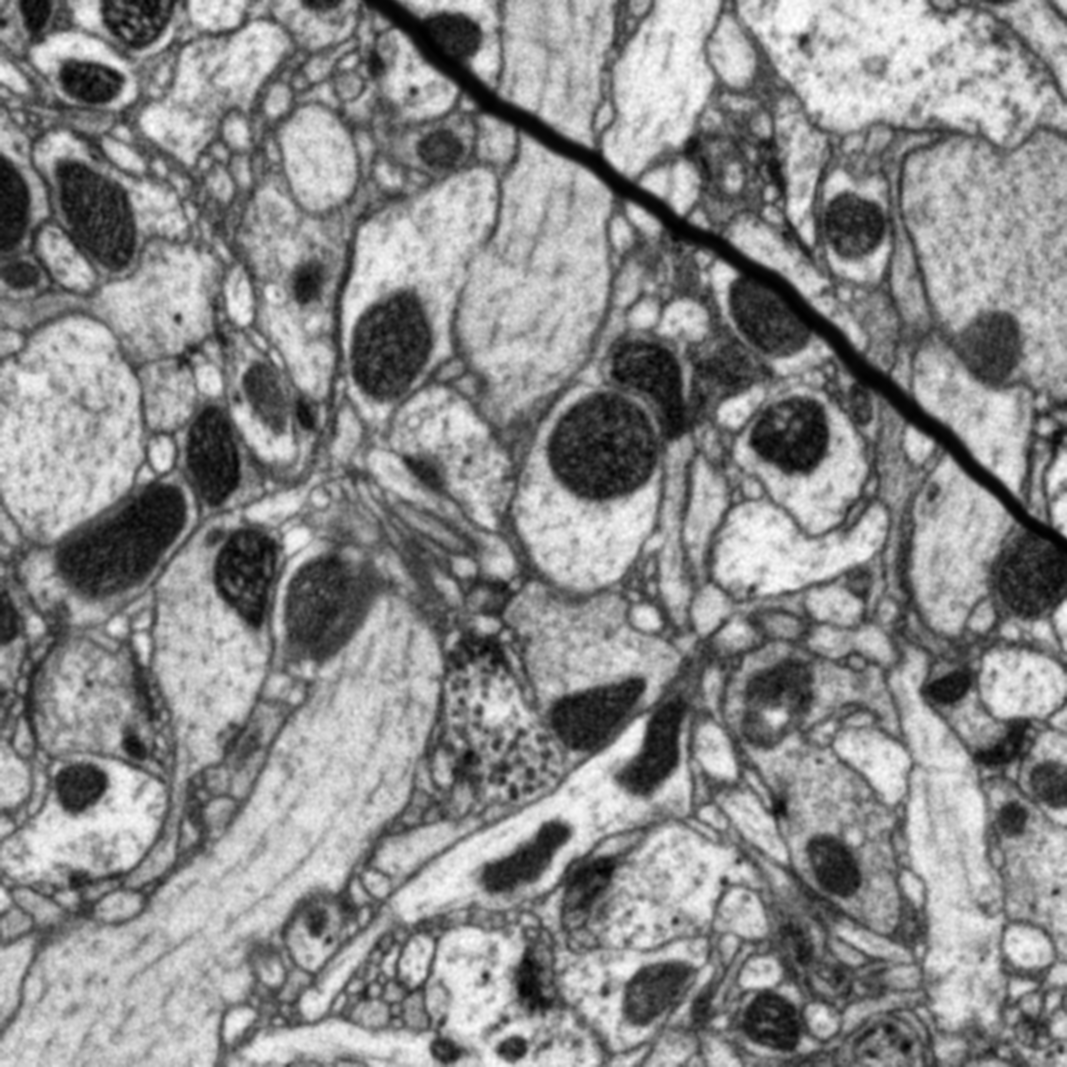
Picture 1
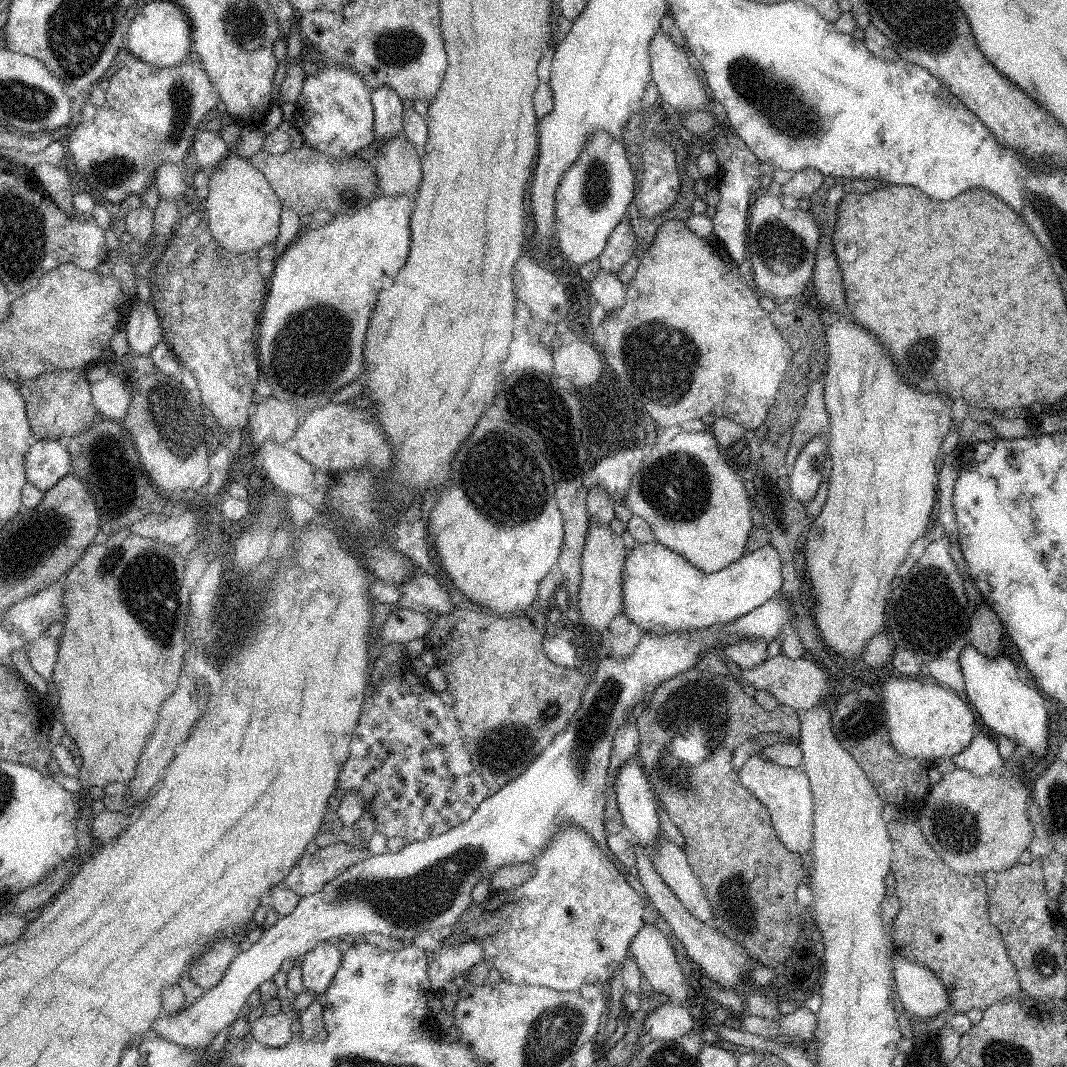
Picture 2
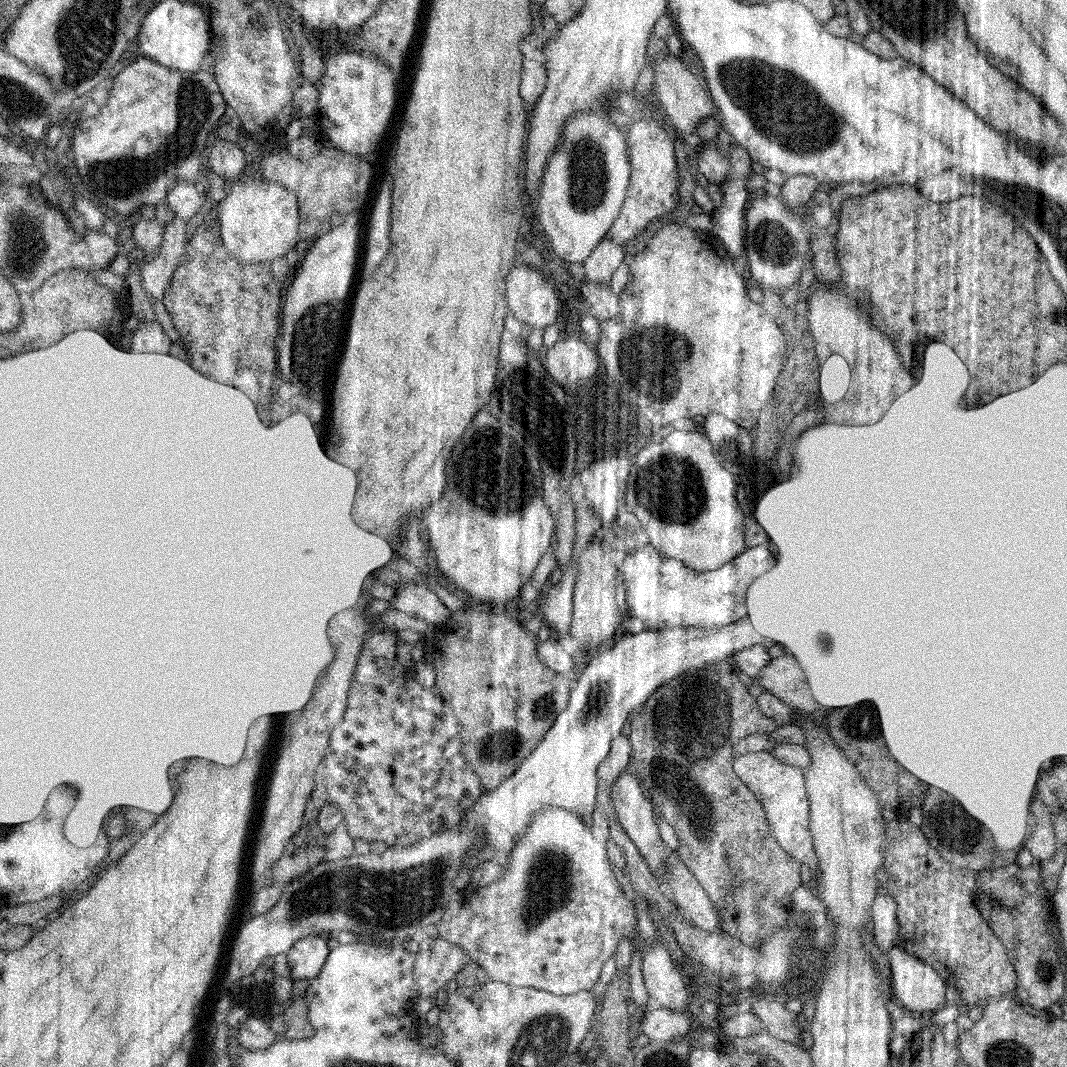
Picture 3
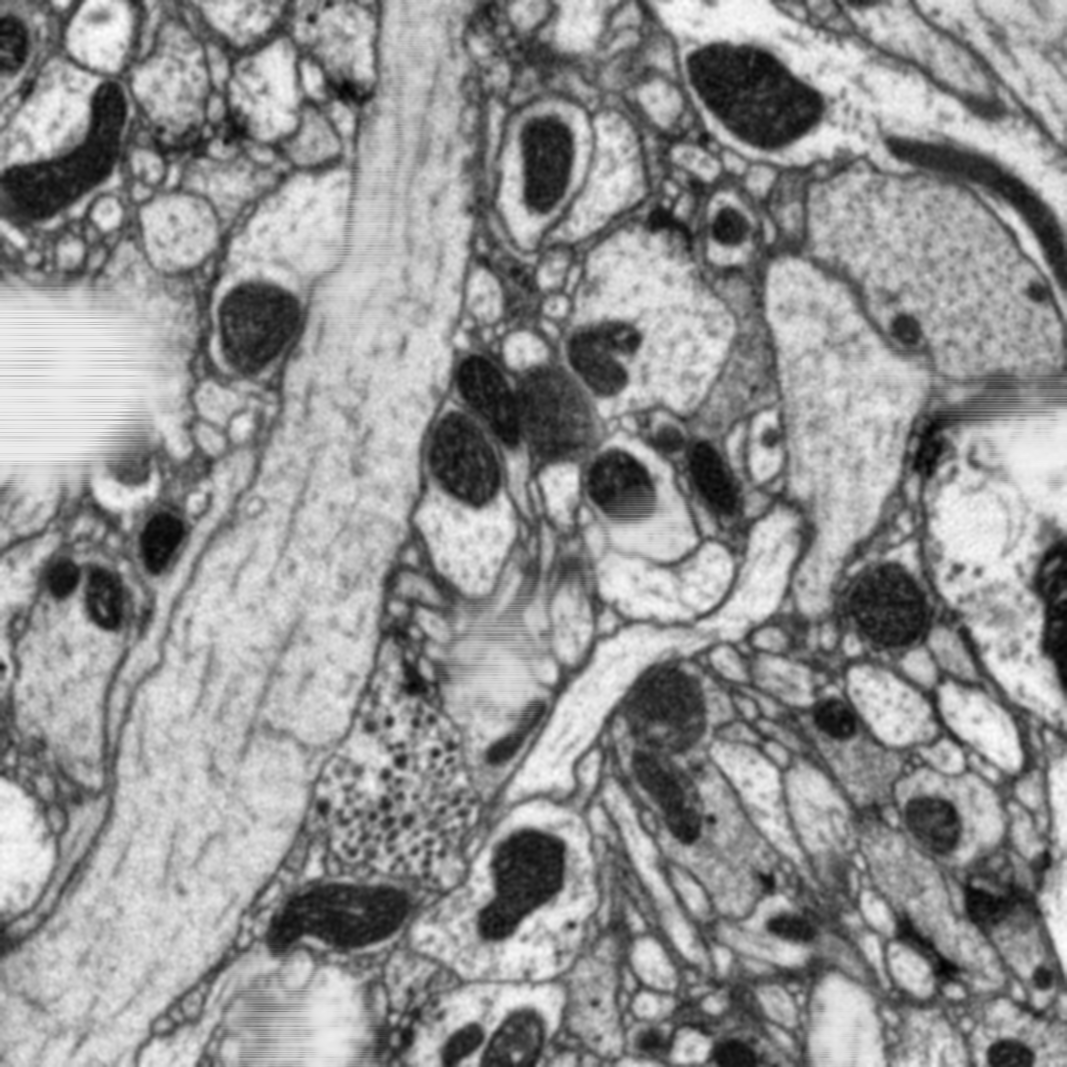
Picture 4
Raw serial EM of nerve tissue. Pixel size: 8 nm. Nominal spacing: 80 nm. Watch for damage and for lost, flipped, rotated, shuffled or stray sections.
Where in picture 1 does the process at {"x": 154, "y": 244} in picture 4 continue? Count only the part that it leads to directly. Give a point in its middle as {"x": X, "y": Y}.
{"x": 319, "y": 153}

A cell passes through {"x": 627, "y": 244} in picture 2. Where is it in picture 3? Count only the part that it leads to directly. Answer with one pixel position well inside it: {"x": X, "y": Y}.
{"x": 600, "y": 266}

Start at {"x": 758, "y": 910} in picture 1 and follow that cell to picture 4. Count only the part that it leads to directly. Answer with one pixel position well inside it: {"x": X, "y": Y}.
{"x": 653, "y": 967}

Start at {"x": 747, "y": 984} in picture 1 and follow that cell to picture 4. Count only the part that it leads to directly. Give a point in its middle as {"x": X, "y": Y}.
{"x": 648, "y": 1005}

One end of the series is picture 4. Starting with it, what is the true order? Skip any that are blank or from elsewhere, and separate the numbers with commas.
4, 3, 2, 1

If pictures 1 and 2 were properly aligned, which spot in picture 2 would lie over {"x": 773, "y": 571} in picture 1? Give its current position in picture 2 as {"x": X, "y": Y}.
{"x": 672, "y": 605}

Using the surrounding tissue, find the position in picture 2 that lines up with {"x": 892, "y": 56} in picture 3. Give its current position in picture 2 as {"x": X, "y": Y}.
{"x": 895, "y": 57}

